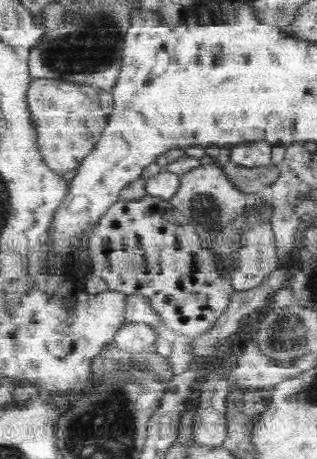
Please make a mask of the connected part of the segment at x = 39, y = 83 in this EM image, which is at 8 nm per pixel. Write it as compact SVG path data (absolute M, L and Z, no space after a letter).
M32 79L27 94L29 109L38 132L38 145L52 170L63 174L77 168L100 140L108 116L102 110L97 91L95 87L70 80Z

